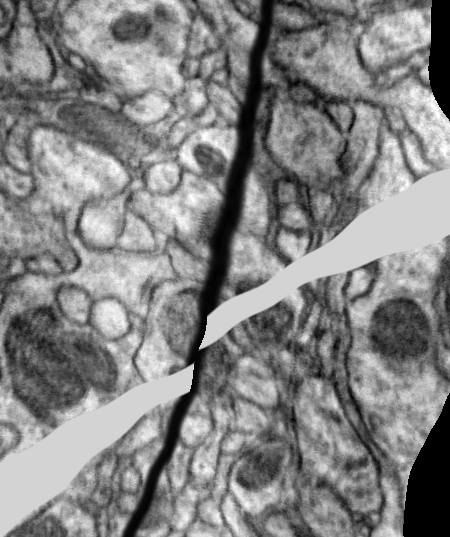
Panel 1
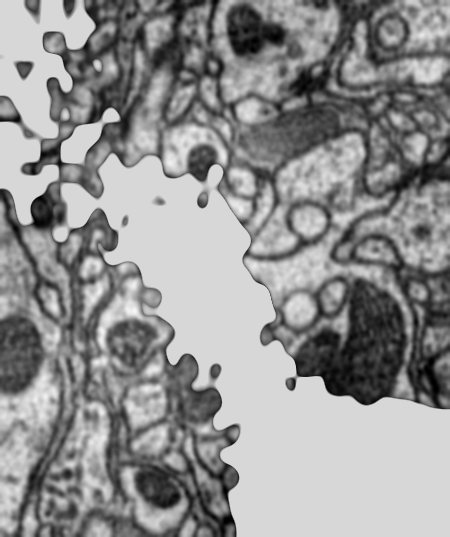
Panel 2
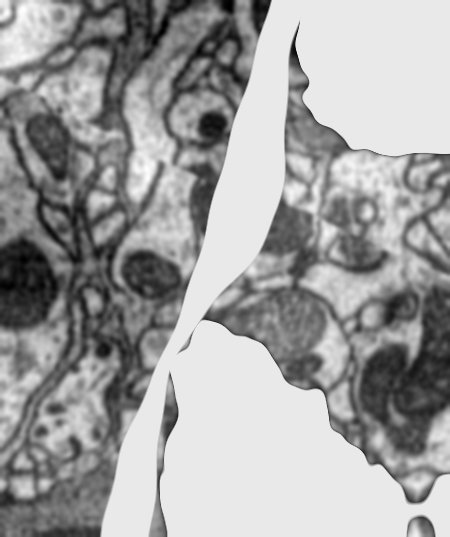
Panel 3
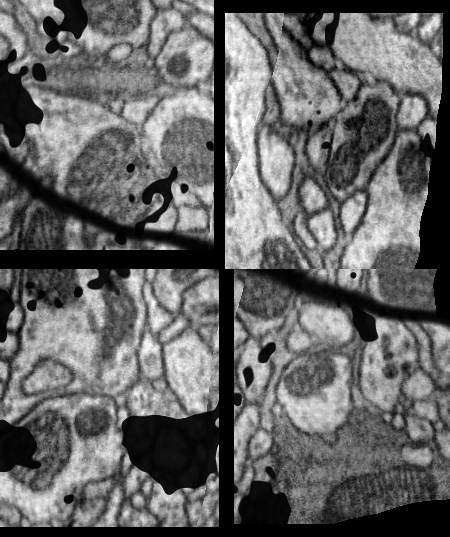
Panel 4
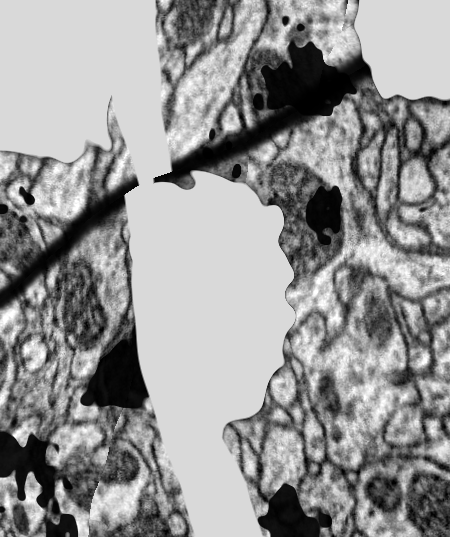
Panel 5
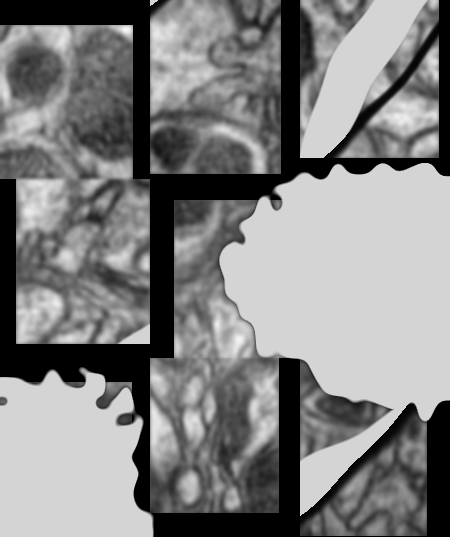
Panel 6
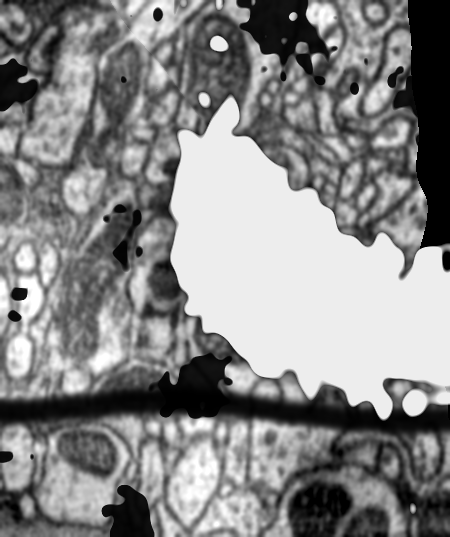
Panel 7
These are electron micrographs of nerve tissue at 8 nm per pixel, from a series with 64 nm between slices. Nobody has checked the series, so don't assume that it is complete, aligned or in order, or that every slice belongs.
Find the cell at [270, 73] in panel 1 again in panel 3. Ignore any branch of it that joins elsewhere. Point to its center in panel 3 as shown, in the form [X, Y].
[111, 26]

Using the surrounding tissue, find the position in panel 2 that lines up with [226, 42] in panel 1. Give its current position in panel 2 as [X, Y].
[180, 39]

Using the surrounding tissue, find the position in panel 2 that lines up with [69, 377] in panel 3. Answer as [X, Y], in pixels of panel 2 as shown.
[64, 445]

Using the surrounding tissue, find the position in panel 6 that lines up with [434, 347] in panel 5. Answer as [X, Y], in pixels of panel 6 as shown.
[270, 30]

